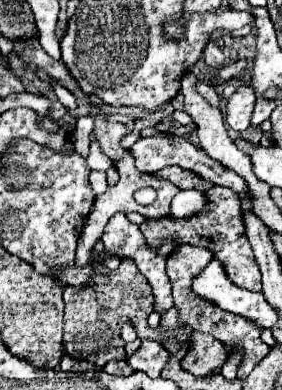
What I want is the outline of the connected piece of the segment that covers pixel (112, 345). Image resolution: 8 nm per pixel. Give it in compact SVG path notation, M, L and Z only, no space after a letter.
M124 259L116 271L108 275L100 275L92 271L94 285L86 285L88 289L64 289L64 353L74 359L88 359L98 367L104 367L112 359L120 359L118 353L124 349L124 341L120 337L122 325L128 321L134 325L136 319L148 319L154 311L152 307L152 287L146 277L136 269L134 261Z

